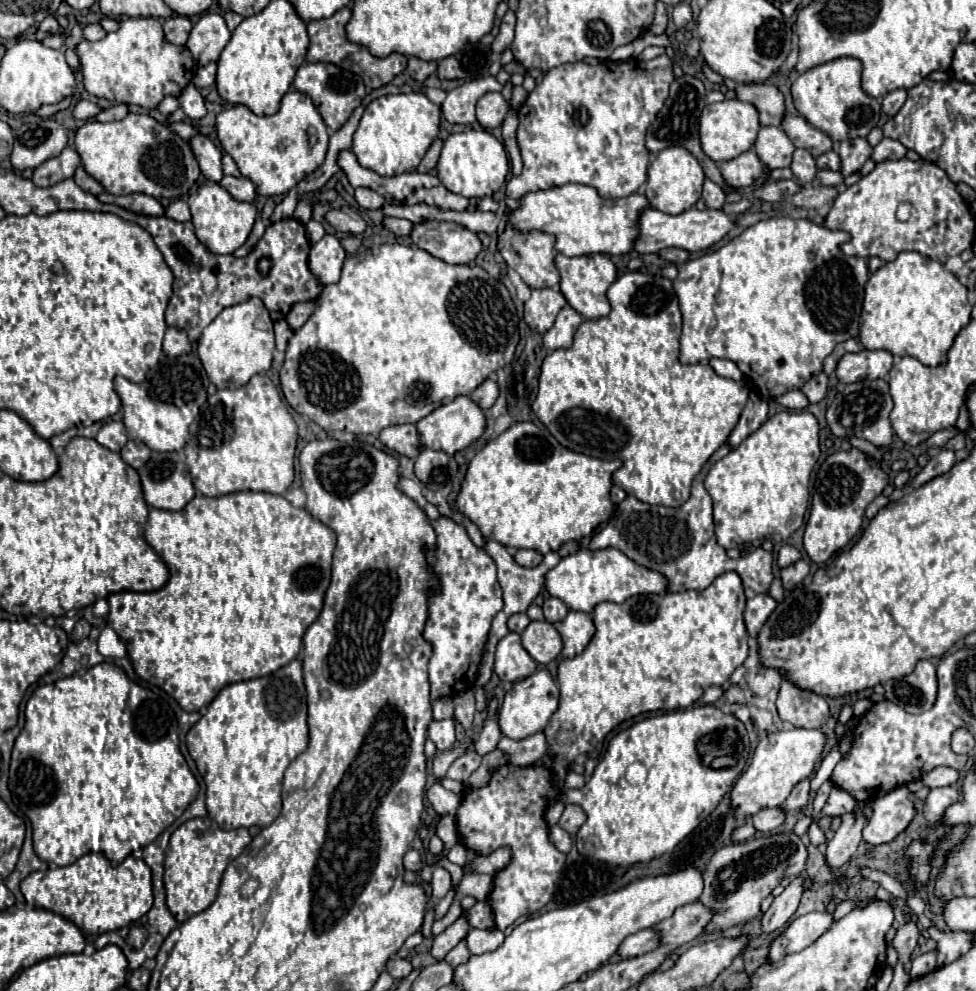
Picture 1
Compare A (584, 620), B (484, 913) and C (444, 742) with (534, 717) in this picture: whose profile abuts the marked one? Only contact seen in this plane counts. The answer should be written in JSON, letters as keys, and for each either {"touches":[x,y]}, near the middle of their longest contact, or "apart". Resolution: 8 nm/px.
{"A":"apart","B":"apart","C":"apart"}

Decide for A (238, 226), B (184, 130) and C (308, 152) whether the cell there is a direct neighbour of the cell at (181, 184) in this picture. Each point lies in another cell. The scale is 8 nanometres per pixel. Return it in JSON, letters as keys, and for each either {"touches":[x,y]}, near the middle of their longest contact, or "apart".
{"A":{"touches":[189,192]},"B":{"touches":[177,133]},"C":"apart"}

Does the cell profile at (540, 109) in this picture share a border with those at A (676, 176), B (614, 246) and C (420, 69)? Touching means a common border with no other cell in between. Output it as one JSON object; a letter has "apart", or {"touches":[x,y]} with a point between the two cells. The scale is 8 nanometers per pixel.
{"A":{"touches":[647,172]},"B":{"touches":[580,184]},"C":"apart"}

